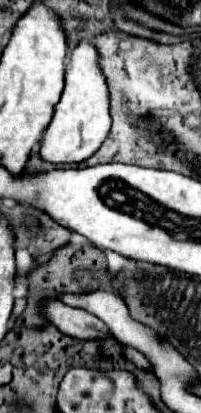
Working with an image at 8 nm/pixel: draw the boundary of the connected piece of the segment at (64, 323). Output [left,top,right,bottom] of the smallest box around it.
[43,301,115,341]

